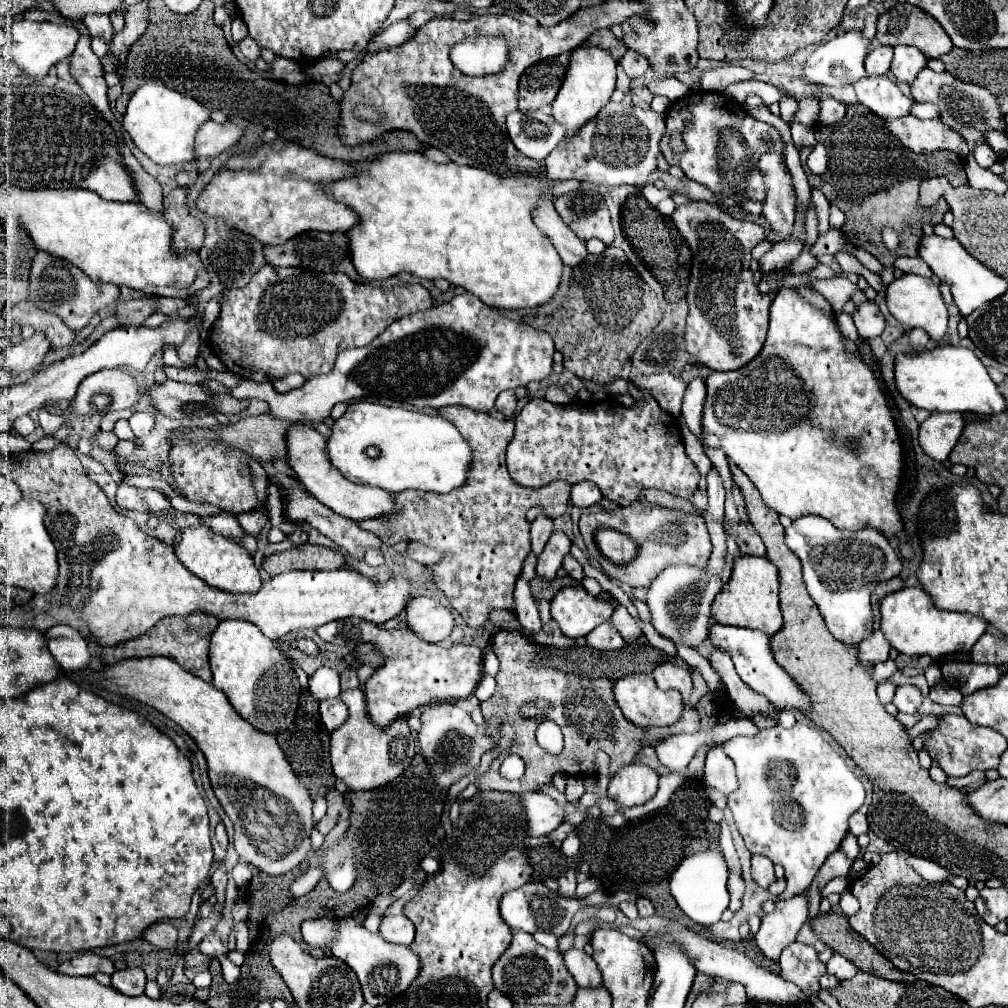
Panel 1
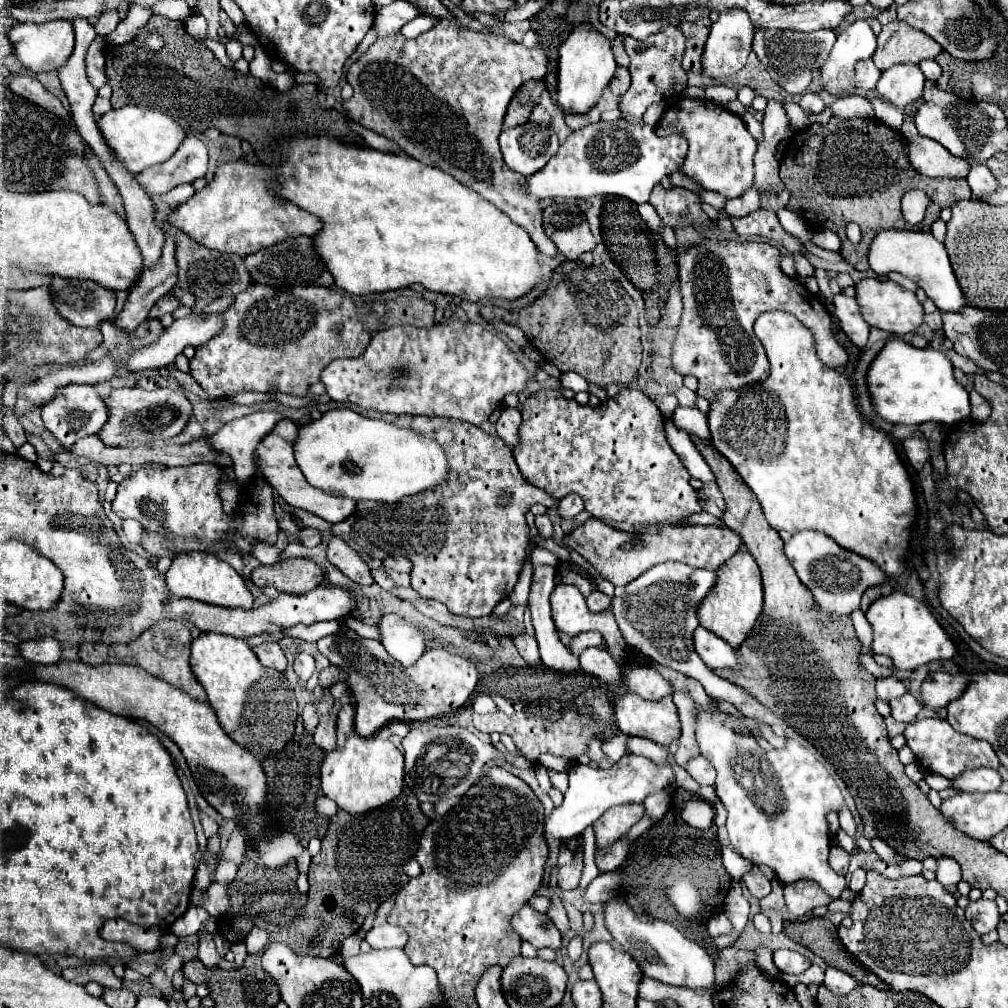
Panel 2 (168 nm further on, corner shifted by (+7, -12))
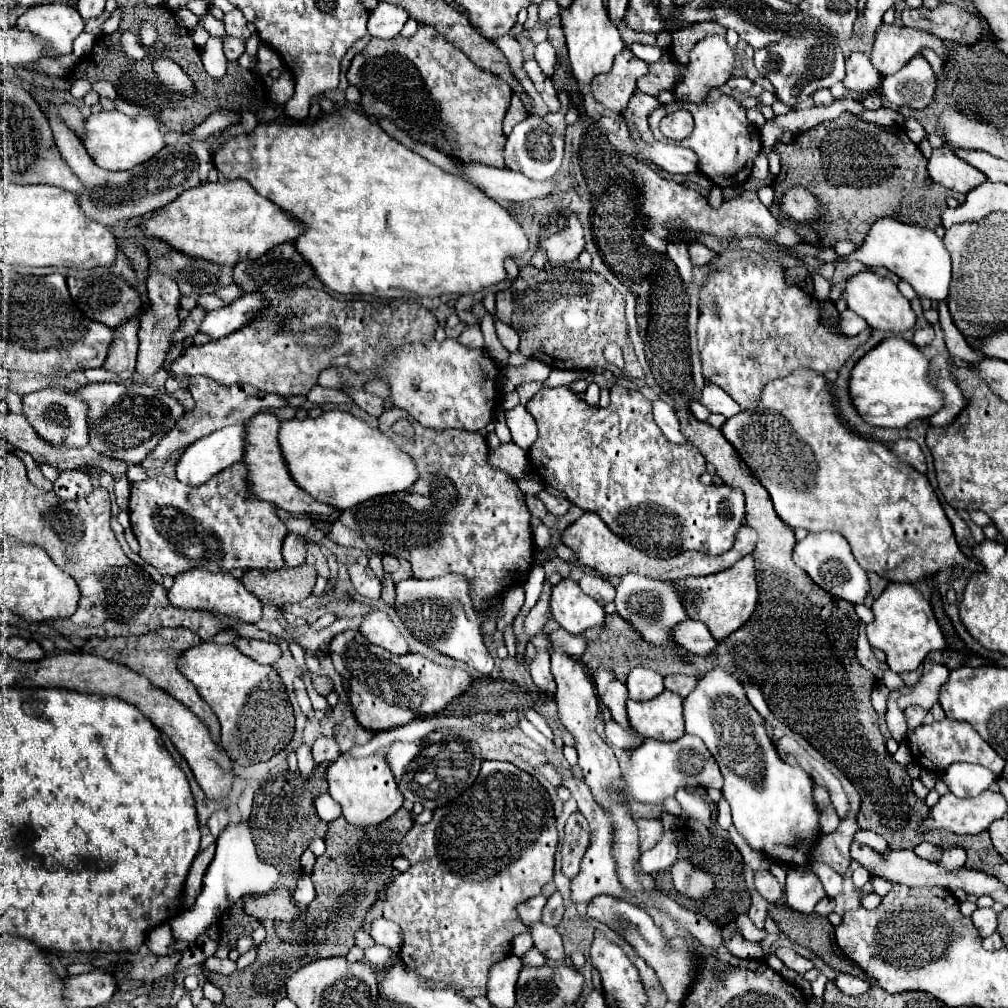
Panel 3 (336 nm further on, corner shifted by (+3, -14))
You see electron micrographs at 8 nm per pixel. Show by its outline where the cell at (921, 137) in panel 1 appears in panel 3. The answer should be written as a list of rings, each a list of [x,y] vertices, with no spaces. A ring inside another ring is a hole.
[[[945,148],[933,150],[927,170],[929,170],[929,176],[937,184],[941,184],[949,190],[961,192],[961,194],[967,194],[969,190],[973,190],[975,186],[979,186],[987,180],[983,172],[969,166],[967,162],[963,162],[959,156],[955,156],[953,152],[949,152]]]

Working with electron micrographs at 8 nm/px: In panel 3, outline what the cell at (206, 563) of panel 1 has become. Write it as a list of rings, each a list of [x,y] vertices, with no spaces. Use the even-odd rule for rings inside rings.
[[[187,570],[175,576],[175,584],[169,590],[169,602],[177,608],[207,610],[215,616],[227,616],[241,622],[259,622],[261,620],[261,602],[255,594],[245,590],[245,586],[227,572],[209,572],[209,570]]]

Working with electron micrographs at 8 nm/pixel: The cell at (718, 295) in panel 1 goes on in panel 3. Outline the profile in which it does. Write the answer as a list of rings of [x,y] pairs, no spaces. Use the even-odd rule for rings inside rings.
[[[739,260],[721,272],[713,272],[701,288],[699,312],[697,338],[703,376],[721,386],[743,410],[755,408],[763,386],[775,378],[799,368],[817,374],[839,370],[869,336],[867,330],[849,340],[825,328],[819,322],[817,300],[787,284],[779,262],[765,266]]]

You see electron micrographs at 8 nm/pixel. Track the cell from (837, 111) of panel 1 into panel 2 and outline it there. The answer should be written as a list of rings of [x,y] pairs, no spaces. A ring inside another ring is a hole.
[[[845,96],[845,98],[839,98],[831,104],[831,110],[833,110],[833,116],[841,118],[841,120],[849,120],[849,118],[867,118],[873,114],[873,108],[869,104],[867,98],[863,96]]]

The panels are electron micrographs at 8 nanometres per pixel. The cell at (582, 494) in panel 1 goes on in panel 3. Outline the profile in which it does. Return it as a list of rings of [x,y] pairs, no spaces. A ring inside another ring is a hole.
[[[545,490],[539,492],[539,498],[545,504],[547,512],[553,514],[553,516],[563,516],[569,510],[569,506],[571,506],[571,502],[567,498],[557,498],[557,496],[553,496],[553,494],[545,492]]]

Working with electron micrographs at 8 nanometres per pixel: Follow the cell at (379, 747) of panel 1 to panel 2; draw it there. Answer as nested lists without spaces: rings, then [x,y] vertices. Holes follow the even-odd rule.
[[[345,704],[337,714],[337,746],[325,754],[321,764],[321,790],[349,814],[363,814],[379,808],[401,794],[403,752],[387,738],[361,738],[353,730],[355,708]]]

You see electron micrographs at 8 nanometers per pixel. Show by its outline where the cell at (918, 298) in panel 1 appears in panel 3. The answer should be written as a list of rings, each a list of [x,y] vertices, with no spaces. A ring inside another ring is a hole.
[[[863,270],[855,276],[849,276],[843,296],[847,300],[847,308],[865,318],[865,322],[875,330],[905,332],[915,326],[915,312],[911,310],[909,300],[899,292],[899,288],[891,280],[877,276],[873,270]]]

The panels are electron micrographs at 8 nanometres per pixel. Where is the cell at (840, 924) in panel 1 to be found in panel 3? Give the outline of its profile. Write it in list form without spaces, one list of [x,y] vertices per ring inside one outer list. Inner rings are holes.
[[[769,904],[769,916],[773,918],[773,922],[779,926],[779,930],[783,934],[787,934],[793,942],[797,942],[799,946],[803,948],[809,948],[811,952],[815,952],[819,958],[825,960],[825,964],[829,964],[835,972],[845,972],[849,976],[857,976],[857,978],[863,978],[863,980],[869,980],[869,976],[859,968],[855,966],[855,962],[851,962],[847,956],[839,954],[839,948],[835,946],[835,928],[831,926],[831,922],[825,918],[825,916],[819,916],[817,912],[811,912],[811,914],[799,914],[795,910],[791,910],[789,906],[783,906],[783,904]]]

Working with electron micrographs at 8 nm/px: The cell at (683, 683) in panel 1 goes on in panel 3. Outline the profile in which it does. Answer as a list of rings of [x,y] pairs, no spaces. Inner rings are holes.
[[[635,668],[625,682],[631,700],[651,700],[659,696],[663,688],[663,676],[649,668]]]

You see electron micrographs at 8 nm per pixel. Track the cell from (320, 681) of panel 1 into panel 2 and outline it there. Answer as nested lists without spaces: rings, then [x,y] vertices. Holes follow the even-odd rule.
[[[311,700],[311,702],[305,704],[301,716],[303,716],[305,730],[307,730],[307,732],[313,732],[315,726],[317,726],[317,722],[319,722],[319,714],[317,714],[317,708],[315,708],[315,700]]]

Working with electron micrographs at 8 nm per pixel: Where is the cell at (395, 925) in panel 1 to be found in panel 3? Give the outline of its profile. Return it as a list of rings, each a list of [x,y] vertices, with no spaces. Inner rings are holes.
[[[375,918],[371,922],[371,938],[377,944],[383,944],[387,948],[391,948],[393,952],[397,952],[403,944],[403,936],[401,936],[401,928],[399,924],[385,920],[385,918]]]

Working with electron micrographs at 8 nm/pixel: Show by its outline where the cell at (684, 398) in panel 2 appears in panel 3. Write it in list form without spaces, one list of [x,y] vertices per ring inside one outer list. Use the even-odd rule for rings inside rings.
[[[707,384],[705,390],[703,390],[703,396],[699,400],[703,406],[707,406],[711,412],[717,412],[717,414],[723,414],[725,418],[731,418],[735,414],[741,412],[741,406],[727,394],[723,392],[719,386],[715,384]]]

